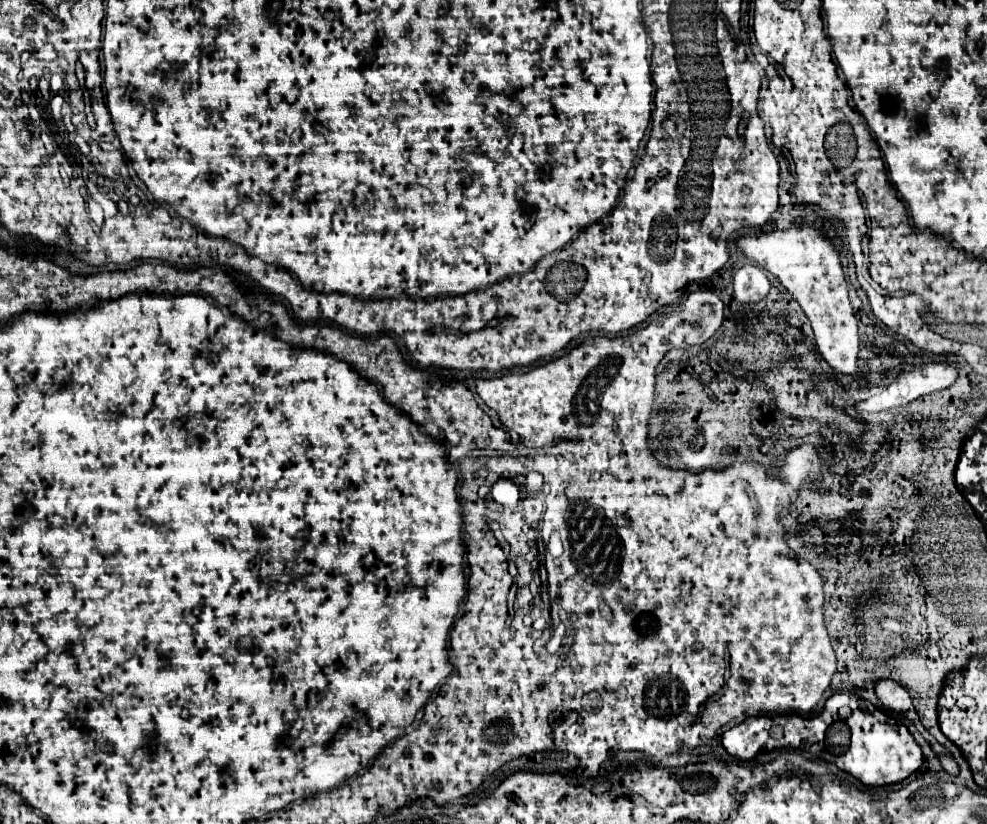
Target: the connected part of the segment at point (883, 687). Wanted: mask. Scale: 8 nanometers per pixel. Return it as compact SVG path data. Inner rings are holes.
M892 679L878 681L876 697L880 699L884 709L888 709L890 713L896 713L896 715L906 715L906 711L912 709L912 699L910 699L908 691Z

